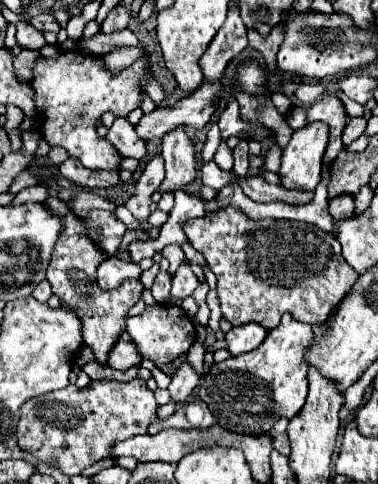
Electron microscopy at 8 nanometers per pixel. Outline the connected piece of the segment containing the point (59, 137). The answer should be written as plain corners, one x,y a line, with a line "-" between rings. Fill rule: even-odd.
61,51
55,57
39,57
33,65
33,79
31,79
31,87
35,91
33,101
39,109
39,131
43,135
43,139
51,145
51,147
63,147
67,151
69,157
79,159
83,163
83,167
87,169
109,169
109,171
119,171
121,169
121,153
115,151
113,143
107,143
107,139
97,135
97,119
101,119
101,115
105,111
115,113
115,117
127,117
131,111
135,111
137,107
141,107
145,89
143,83
155,79
155,73
149,65
149,59
137,59
133,65
125,67
121,73
111,73
105,67
105,61
101,55
89,55
89,53
81,53
81,51

